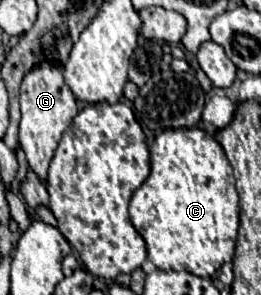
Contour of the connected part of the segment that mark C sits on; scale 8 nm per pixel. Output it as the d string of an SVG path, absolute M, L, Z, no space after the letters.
M200 128L164 130L150 146L150 168L148 180L134 192L130 200L130 220L146 242L148 258L156 264L156 268L166 272L184 270L200 278L214 276L222 264L230 262L234 256L240 212L232 166L222 146L214 140L214 136Z

